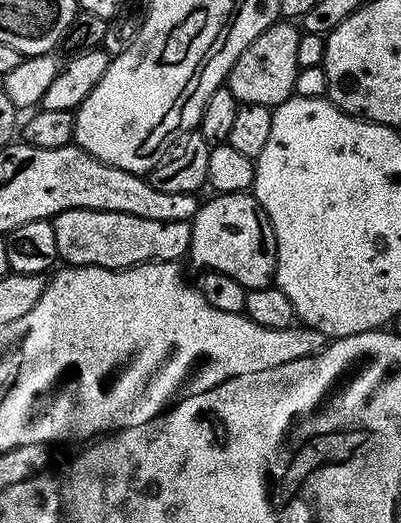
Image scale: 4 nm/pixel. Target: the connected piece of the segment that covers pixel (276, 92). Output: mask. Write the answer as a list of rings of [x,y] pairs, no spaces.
[[[277,20],[238,59],[226,78],[226,87],[236,96],[241,105],[266,105],[275,107],[293,96],[296,87],[296,76],[300,70],[298,63],[298,39],[301,30],[287,20]]]

